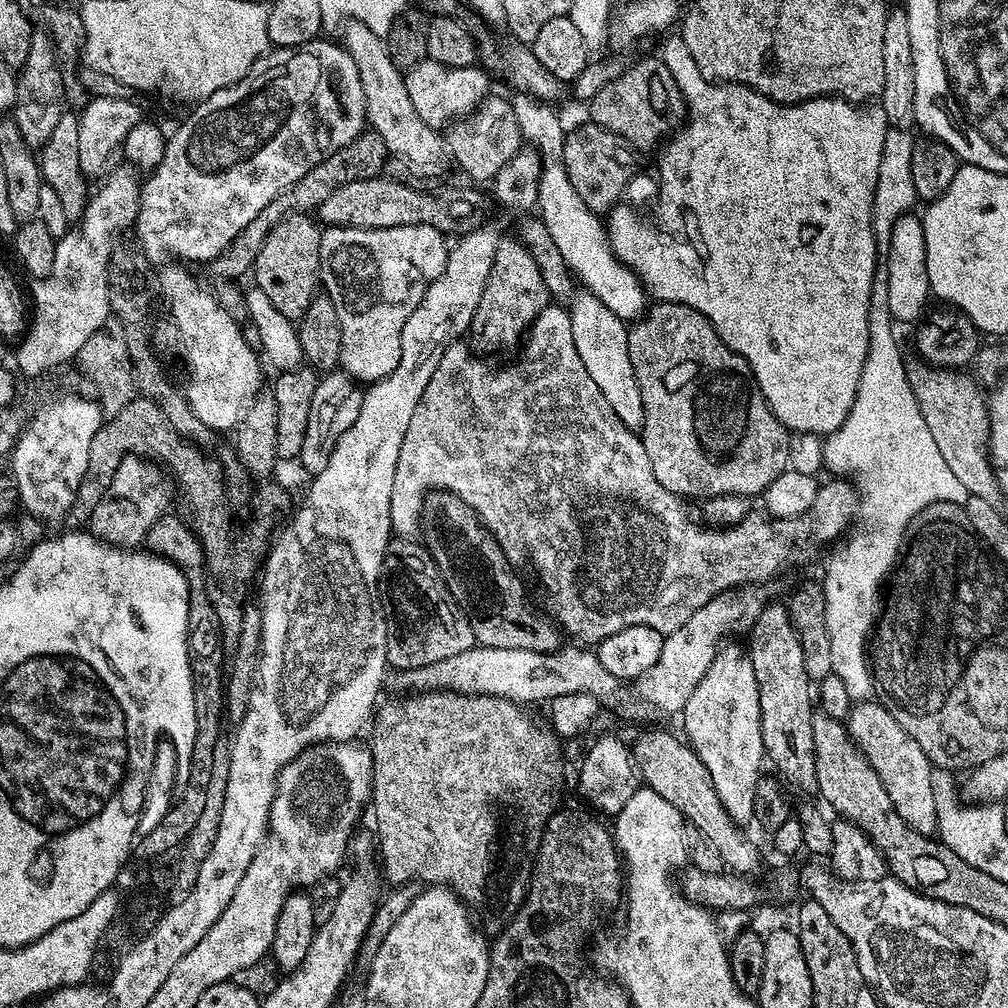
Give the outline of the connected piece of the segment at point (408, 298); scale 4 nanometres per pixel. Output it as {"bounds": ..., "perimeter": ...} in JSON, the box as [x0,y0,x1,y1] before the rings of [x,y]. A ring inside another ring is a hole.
{"bounds":[319,225,449,386],"perimeter":[[[424,225],[390,229],[328,226],[321,231],[319,279],[337,314],[341,330],[339,367],[347,376],[367,386],[386,378],[398,366],[402,326],[448,261],[449,245],[444,241],[444,233]],[[384,248],[392,248],[392,256]]]}

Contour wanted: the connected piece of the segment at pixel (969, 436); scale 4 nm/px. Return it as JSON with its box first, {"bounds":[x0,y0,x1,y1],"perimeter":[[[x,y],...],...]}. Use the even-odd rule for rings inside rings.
{"bounds":[908,358,1006,508],"perimeter":[[[919,358],[909,359],[908,381],[914,390],[916,400],[922,410],[934,443],[946,458],[946,466],[966,486],[969,496],[986,498],[990,506],[1000,508],[1006,498],[1000,493],[1000,483],[996,481],[996,470],[992,467],[988,450],[988,408],[985,397],[980,397],[976,384],[967,376],[967,371],[950,368],[936,368]]]}

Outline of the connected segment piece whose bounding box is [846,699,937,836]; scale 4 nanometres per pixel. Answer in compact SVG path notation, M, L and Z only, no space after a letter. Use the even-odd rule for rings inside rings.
M875 699L861 700L853 703L846 721L848 736L856 743L856 748L868 760L886 786L886 794L890 794L890 802L894 802L894 810L898 810L898 818L906 822L918 834L932 836L937 831L934 789L931 776L934 766L926 758L922 746L894 722L894 714L886 710L883 703Z

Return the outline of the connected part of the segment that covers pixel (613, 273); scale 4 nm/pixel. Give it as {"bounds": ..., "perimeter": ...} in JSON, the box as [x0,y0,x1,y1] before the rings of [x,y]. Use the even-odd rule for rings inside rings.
{"bounds":[511,92,646,322],"perimeter":[[[516,92],[511,97],[512,113],[516,119],[516,125],[520,128],[520,135],[525,141],[533,144],[531,147],[544,159],[544,169],[538,172],[538,183],[535,185],[536,208],[540,220],[546,226],[546,234],[558,248],[558,254],[562,256],[569,272],[577,281],[584,283],[583,287],[592,293],[593,298],[602,305],[605,310],[617,316],[619,320],[632,322],[645,311],[646,293],[643,284],[638,277],[621,264],[612,253],[611,245],[606,239],[605,229],[595,215],[578,199],[571,201],[572,208],[568,205],[568,196],[573,195],[572,187],[568,181],[568,175],[564,173],[562,153],[564,150],[564,137],[566,128],[560,125],[556,112],[551,103],[541,102],[533,96],[527,96],[525,92]]]}

